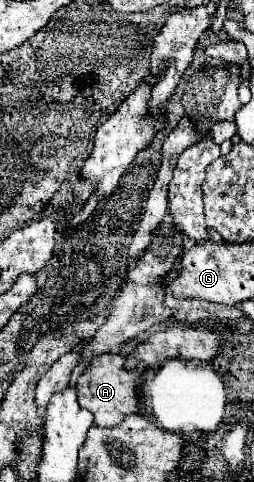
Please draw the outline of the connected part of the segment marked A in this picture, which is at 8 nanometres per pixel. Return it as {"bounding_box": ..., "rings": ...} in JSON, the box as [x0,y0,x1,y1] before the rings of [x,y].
{"bounding_box":[77,354,141,426],"rings":[[[101,354],[95,356],[85,372],[77,380],[77,402],[95,416],[97,426],[117,426],[125,414],[137,412],[137,388],[141,384],[141,372],[125,368],[123,354]]]}

